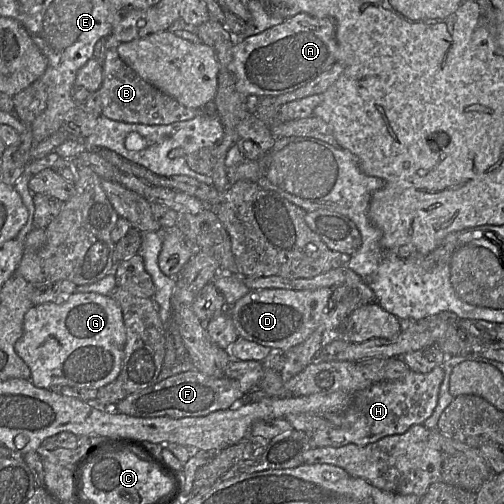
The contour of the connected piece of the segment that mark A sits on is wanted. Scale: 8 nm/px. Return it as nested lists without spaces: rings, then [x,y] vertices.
[[[298,13],[265,31],[235,41],[233,72],[236,88],[248,96],[279,96],[304,86],[336,62],[335,23],[331,18],[318,18]]]

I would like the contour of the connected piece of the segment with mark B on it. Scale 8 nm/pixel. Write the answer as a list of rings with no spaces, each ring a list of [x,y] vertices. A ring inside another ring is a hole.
[[[110,34],[104,39],[106,51],[103,62],[103,83],[100,88],[102,115],[111,120],[127,123],[168,125],[174,122],[193,119],[205,110],[187,108],[143,80],[120,58],[117,51],[120,42],[117,38]]]

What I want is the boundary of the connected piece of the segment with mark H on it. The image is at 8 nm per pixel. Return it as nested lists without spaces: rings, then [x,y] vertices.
[[[442,364],[428,373],[409,371],[403,378],[375,382],[353,393],[349,406],[340,412],[291,413],[285,418],[293,429],[308,434],[311,447],[338,447],[376,442],[386,436],[403,434],[413,425],[423,424],[430,418],[438,404],[445,375]]]

